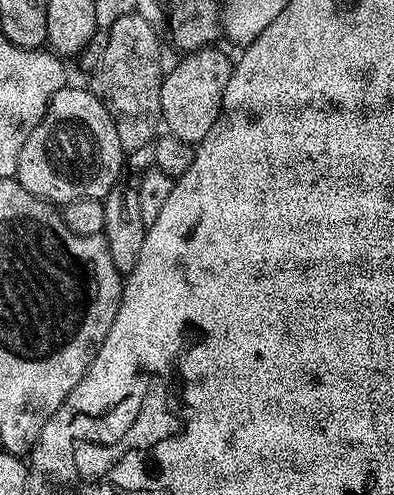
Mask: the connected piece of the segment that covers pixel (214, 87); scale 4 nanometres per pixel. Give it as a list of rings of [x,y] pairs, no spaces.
[[[199,48],[192,50],[197,50],[197,52],[192,52],[189,56],[180,56],[176,61],[174,70],[165,75],[161,82],[163,127],[171,135],[182,138],[182,142],[190,142],[194,146],[204,140],[206,134],[210,134],[210,126],[214,126],[214,122],[218,118],[222,106],[222,94],[226,94],[226,82],[230,82],[230,74],[234,63],[233,57],[228,57],[220,48]]]

